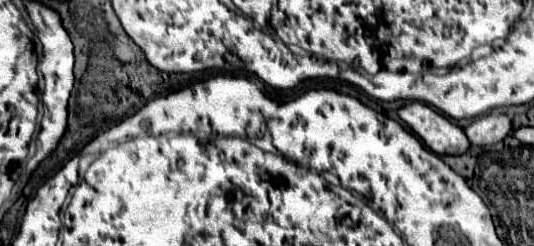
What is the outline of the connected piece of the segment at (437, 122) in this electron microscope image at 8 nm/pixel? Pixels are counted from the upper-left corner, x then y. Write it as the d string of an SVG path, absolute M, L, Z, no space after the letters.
M412 102L398 110L398 116L424 140L424 144L438 156L458 156L470 148L464 130L452 124L446 116L426 104Z

